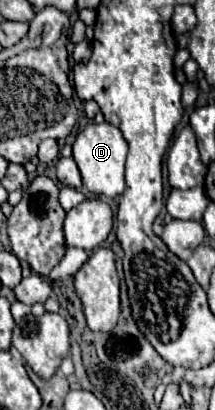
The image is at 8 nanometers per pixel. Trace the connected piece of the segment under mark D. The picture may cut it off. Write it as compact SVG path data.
M89 123L73 141L73 159L81 171L83 185L93 195L117 197L125 189L125 157L127 157L127 141L121 131L109 123Z

